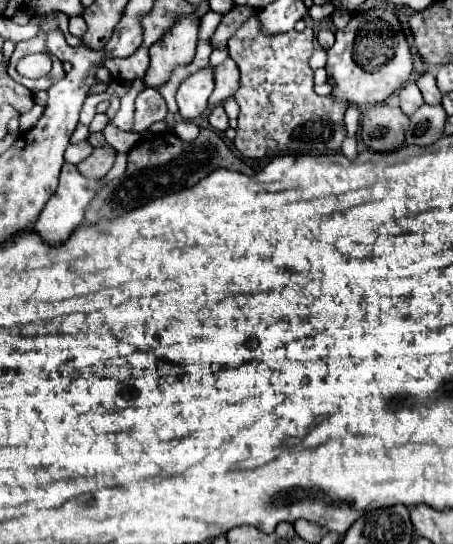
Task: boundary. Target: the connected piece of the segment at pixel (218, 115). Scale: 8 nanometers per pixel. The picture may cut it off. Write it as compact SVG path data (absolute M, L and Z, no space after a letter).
M219 104L219 106L215 106L213 110L211 110L211 114L209 114L209 124L215 128L215 130L219 130L219 132L225 132L227 130L227 114L225 114L225 110L223 110L223 106Z

